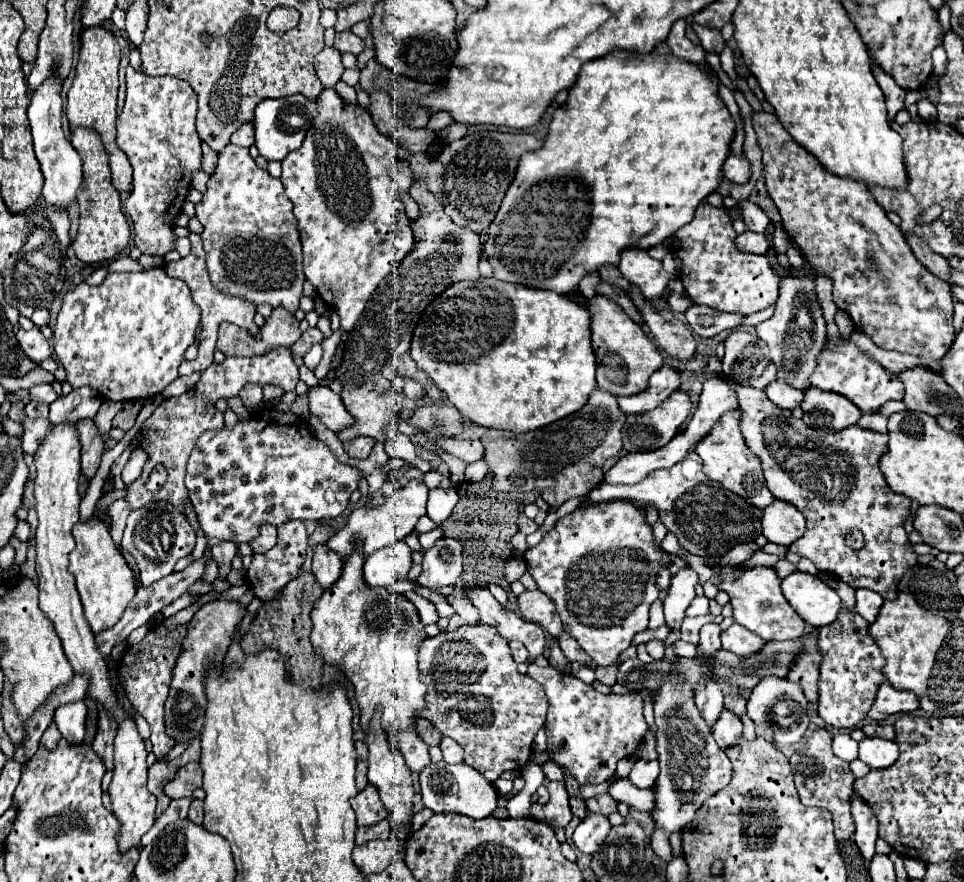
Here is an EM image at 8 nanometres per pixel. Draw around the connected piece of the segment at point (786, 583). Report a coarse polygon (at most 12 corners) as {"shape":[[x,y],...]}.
{"shape":[[791,573],[781,589],[811,627],[835,619],[839,595],[817,575]]}

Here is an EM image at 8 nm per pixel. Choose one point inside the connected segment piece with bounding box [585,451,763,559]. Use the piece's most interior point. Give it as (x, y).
(709, 520)

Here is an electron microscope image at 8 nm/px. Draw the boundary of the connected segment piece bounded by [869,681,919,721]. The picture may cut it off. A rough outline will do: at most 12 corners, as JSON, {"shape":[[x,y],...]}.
{"shape":[[879,687],[869,717],[881,721],[919,707],[917,695]]}

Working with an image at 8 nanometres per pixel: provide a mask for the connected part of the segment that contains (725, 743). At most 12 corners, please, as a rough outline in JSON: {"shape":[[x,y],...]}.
{"shape":[[723,709],[713,725],[721,749],[731,747],[743,733],[741,719]]}

